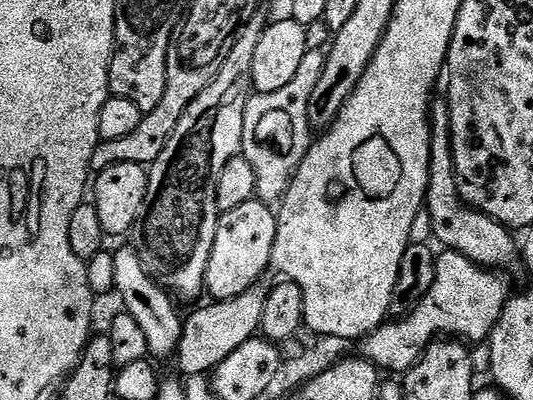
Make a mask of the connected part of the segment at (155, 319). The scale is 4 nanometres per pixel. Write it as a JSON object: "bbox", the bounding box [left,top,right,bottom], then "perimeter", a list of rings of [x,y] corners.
{"bbox":[113,246,183,357],"perimeter":[[[132,246],[116,249],[113,252],[115,258],[115,292],[121,295],[124,311],[139,322],[144,337],[147,338],[147,350],[149,356],[172,357],[177,351],[181,341],[181,325],[183,323],[182,313],[177,313],[174,297],[166,289],[154,280],[152,274],[143,266],[137,249]]]}

